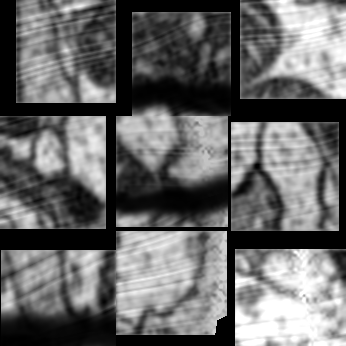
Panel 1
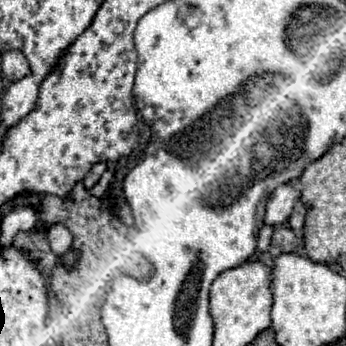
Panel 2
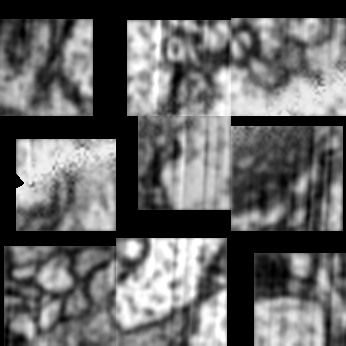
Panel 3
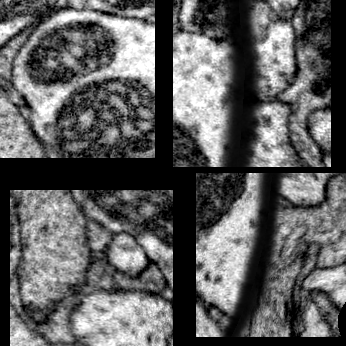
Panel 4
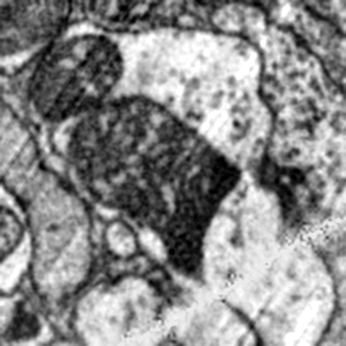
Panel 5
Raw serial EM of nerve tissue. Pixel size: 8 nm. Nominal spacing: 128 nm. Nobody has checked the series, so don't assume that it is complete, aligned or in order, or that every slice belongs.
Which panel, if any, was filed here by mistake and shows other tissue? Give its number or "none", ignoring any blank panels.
none

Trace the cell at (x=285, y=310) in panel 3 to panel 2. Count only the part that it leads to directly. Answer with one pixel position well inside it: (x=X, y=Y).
(x=309, y=311)

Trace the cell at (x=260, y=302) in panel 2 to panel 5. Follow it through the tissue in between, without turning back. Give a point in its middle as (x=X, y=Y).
(x=219, y=345)

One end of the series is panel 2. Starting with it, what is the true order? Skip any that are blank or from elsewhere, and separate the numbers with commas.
2, 1, 5, 4, 3

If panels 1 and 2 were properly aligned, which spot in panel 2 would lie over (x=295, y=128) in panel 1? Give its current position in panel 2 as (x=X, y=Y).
(x=230, y=281)

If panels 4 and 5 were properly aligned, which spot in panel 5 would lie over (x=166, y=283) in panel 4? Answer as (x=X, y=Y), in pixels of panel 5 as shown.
(x=160, y=263)

